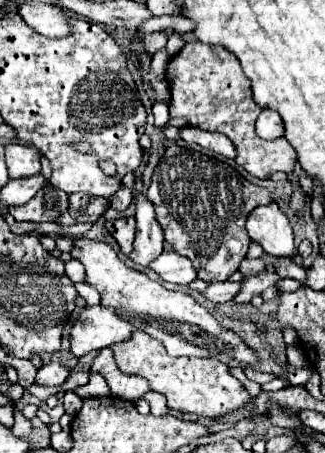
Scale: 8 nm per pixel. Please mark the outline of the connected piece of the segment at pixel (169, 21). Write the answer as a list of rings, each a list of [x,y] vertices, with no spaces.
[[[161,16],[161,18],[151,18],[143,24],[143,30],[137,36],[145,36],[151,34],[155,30],[167,30],[173,28],[177,32],[193,32],[195,30],[195,22],[191,22],[189,18],[183,16]]]

